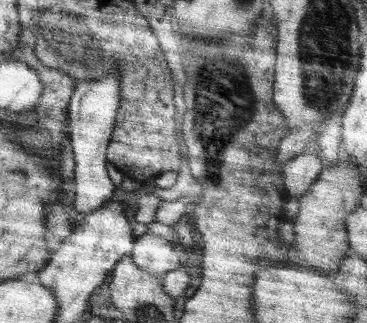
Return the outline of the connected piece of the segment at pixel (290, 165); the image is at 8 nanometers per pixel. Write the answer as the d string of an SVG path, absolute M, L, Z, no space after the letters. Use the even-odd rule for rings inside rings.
M303 152L290 159L282 171L283 184L292 198L304 195L325 167L319 157Z

